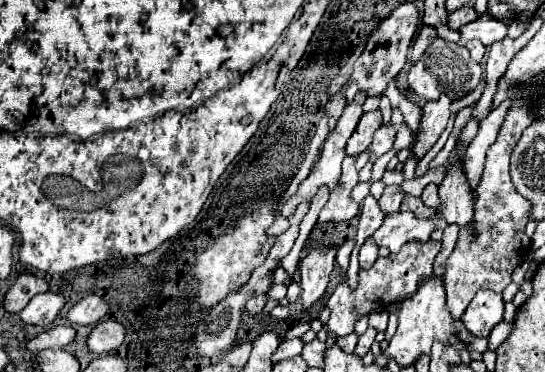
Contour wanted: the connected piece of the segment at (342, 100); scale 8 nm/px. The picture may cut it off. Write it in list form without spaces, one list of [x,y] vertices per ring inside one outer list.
[[[336,93],[334,99],[326,105],[328,119],[330,119],[330,129],[336,127],[336,123],[338,123],[338,119],[340,119],[340,115],[342,115],[342,111],[344,111],[346,105],[348,105],[348,103],[346,103],[346,95],[344,95],[344,93]]]

